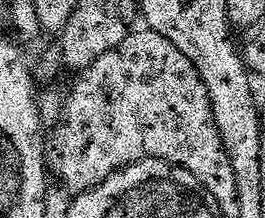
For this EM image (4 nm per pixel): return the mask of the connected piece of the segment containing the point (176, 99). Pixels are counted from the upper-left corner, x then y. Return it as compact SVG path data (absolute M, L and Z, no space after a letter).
M131 29L116 48L96 56L92 64L77 71L75 78L44 150L49 173L55 174L67 191L92 188L113 170L141 158L159 158L188 168L188 160L180 160L180 126L188 128L192 120L200 126L206 120L204 114L192 112L204 108L206 89L192 60L172 40L164 40L160 32Z

